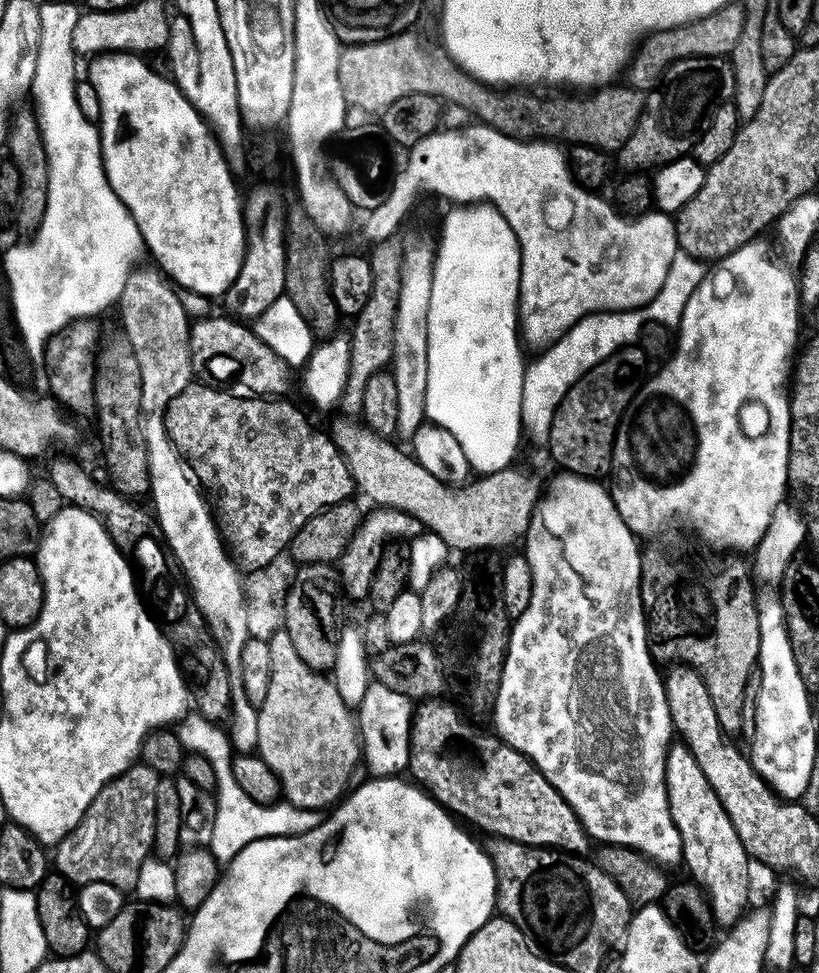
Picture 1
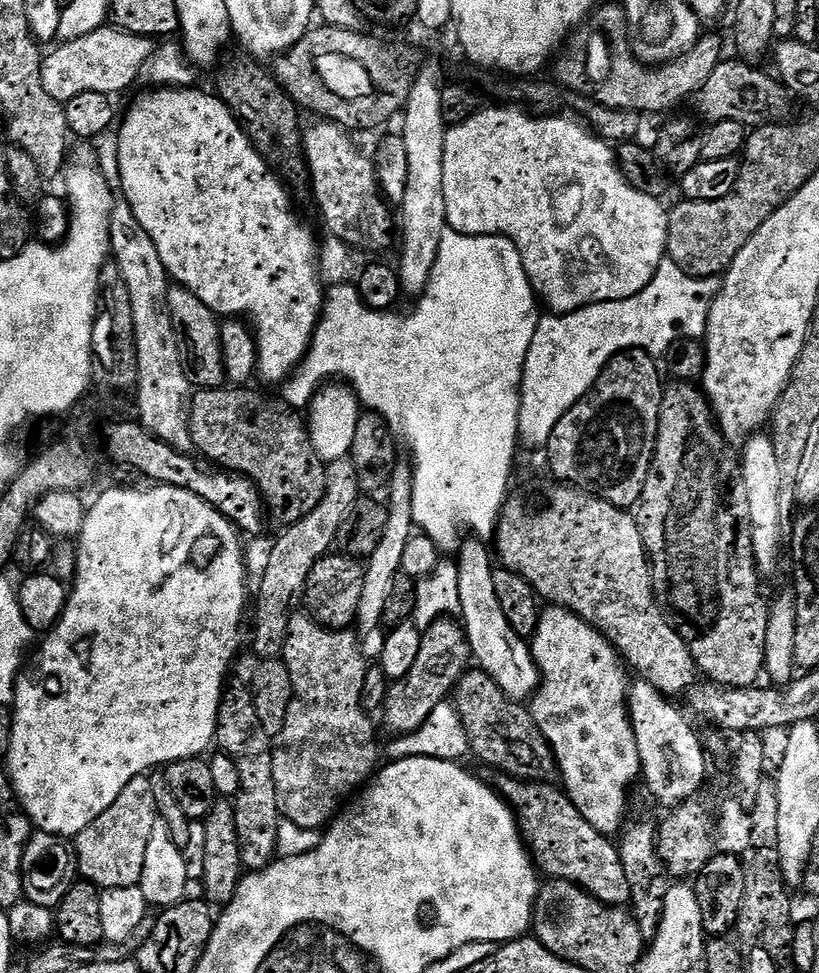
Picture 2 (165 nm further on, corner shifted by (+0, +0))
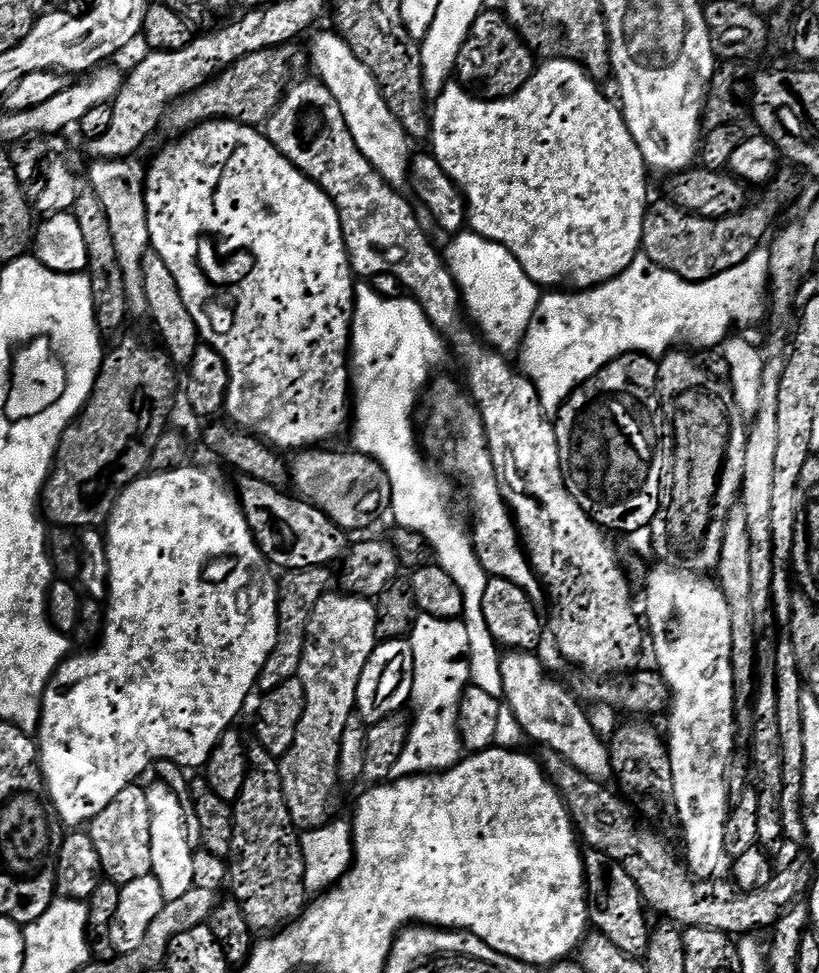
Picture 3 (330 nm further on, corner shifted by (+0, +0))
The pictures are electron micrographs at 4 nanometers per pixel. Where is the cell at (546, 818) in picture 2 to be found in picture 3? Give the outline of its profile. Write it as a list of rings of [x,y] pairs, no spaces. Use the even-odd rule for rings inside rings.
[[[588,850],[582,857],[591,927],[606,938],[610,938],[610,942],[614,942],[614,946],[618,946],[618,950],[622,950],[627,956],[639,957],[647,953],[650,923],[648,924],[647,918],[644,917],[646,905],[640,899],[640,891],[634,878],[630,878],[630,874],[626,874],[626,870],[618,866],[618,862],[606,858],[606,854]]]

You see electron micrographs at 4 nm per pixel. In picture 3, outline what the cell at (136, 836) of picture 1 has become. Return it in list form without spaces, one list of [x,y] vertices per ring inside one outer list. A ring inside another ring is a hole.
[[[139,783],[130,785],[102,814],[98,814],[87,825],[88,837],[98,850],[101,873],[111,883],[118,885],[134,882],[134,878],[146,878],[152,871],[150,862],[150,808],[146,802],[145,789]]]

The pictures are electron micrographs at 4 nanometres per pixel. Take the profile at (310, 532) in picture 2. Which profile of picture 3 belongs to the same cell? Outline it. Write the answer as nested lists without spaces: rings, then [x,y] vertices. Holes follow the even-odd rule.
[[[307,568],[306,570],[294,570],[284,572],[278,580],[278,622],[280,633],[278,642],[266,658],[266,666],[262,666],[260,677],[256,679],[256,688],[261,693],[274,690],[282,682],[293,679],[300,671],[300,656],[304,653],[304,629],[310,622],[310,614],[314,606],[329,591],[328,583],[333,583],[334,576],[328,568]]]

